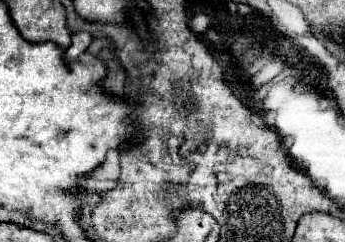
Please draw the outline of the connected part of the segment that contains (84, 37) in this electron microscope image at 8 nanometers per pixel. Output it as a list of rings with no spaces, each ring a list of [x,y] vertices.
[[[86,30],[74,32],[72,34],[72,46],[66,50],[66,58],[68,60],[76,60],[82,52],[86,52],[90,42],[92,42],[92,34],[90,32],[86,32]]]

